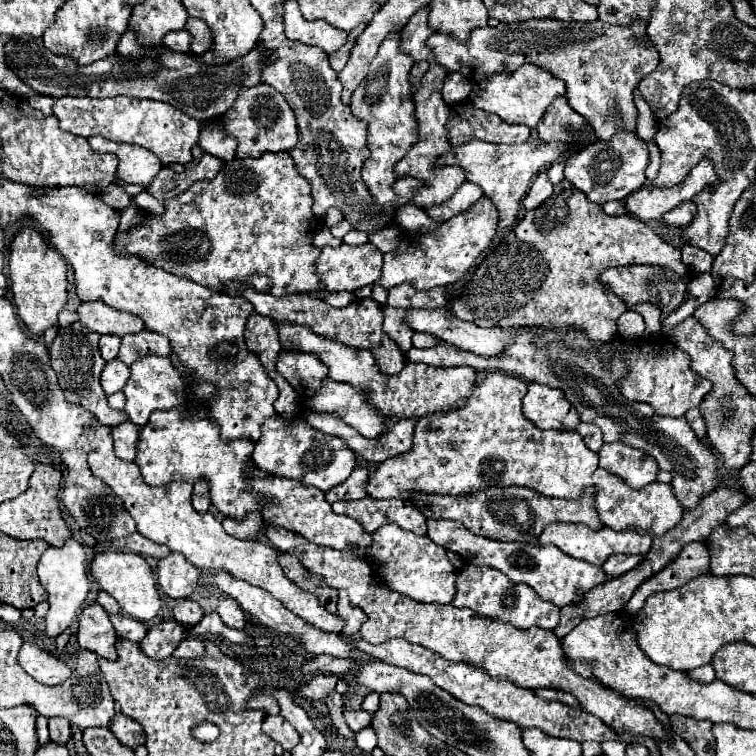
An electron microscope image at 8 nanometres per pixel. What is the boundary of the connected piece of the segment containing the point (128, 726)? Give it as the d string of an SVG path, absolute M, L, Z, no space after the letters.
M118 712L114 716L114 720L110 722L110 730L112 734L122 742L126 744L128 748L136 748L140 744L144 744L144 734L142 734L142 728L130 720L128 716L124 716L122 712Z

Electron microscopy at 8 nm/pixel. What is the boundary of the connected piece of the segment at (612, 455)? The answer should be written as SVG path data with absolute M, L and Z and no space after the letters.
M622 442L604 444L598 452L600 468L624 480L630 488L638 490L656 480L658 464L642 450L626 446Z

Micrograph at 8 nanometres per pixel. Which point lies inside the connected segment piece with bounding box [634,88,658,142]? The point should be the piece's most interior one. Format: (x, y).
(646, 128)

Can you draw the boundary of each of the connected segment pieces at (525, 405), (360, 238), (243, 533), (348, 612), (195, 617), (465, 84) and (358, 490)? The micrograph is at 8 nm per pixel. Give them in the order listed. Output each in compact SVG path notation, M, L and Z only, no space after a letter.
M538 382L528 384L528 394L522 400L522 412L540 430L576 430L580 424L576 408L566 402L564 392Z
M352 228L344 238L342 238L344 244L354 244L354 246L360 246L360 244L366 244L368 242L368 234L366 232L358 232L356 228Z
M254 512L254 514L248 514L246 520L224 518L222 526L234 538L240 538L240 540L258 540L258 534L262 530L262 516L258 512Z
M340 590L340 600L338 600L338 616L342 616L346 620L346 626L342 630L342 634L356 634L360 630L360 626L368 620L362 612L362 608L356 608L354 604L350 604L348 594L344 590Z
M190 598L178 600L176 606L172 608L172 614L174 614L174 618L176 618L180 624L188 624L188 626L198 624L198 622L202 620L202 616L204 616L200 604L194 602L194 600L190 600Z
M450 72L444 80L444 88L442 88L442 98L446 100L446 104L460 104L466 102L470 96L470 80L466 76L462 76L460 72Z
M354 468L354 472L338 486L326 492L326 502L334 504L338 500L358 500L366 496L366 480L368 480L368 470L364 468Z

